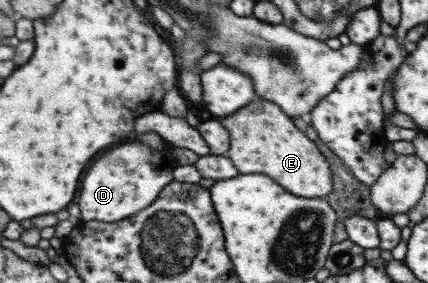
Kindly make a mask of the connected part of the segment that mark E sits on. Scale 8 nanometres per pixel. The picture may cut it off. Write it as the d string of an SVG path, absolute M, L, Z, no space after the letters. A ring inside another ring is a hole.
M257 100L247 104L237 114L221 118L221 124L231 134L231 148L227 156L241 174L267 174L287 192L301 198L326 197L332 191L332 174L325 156L315 142L299 132L291 118L273 102Z

